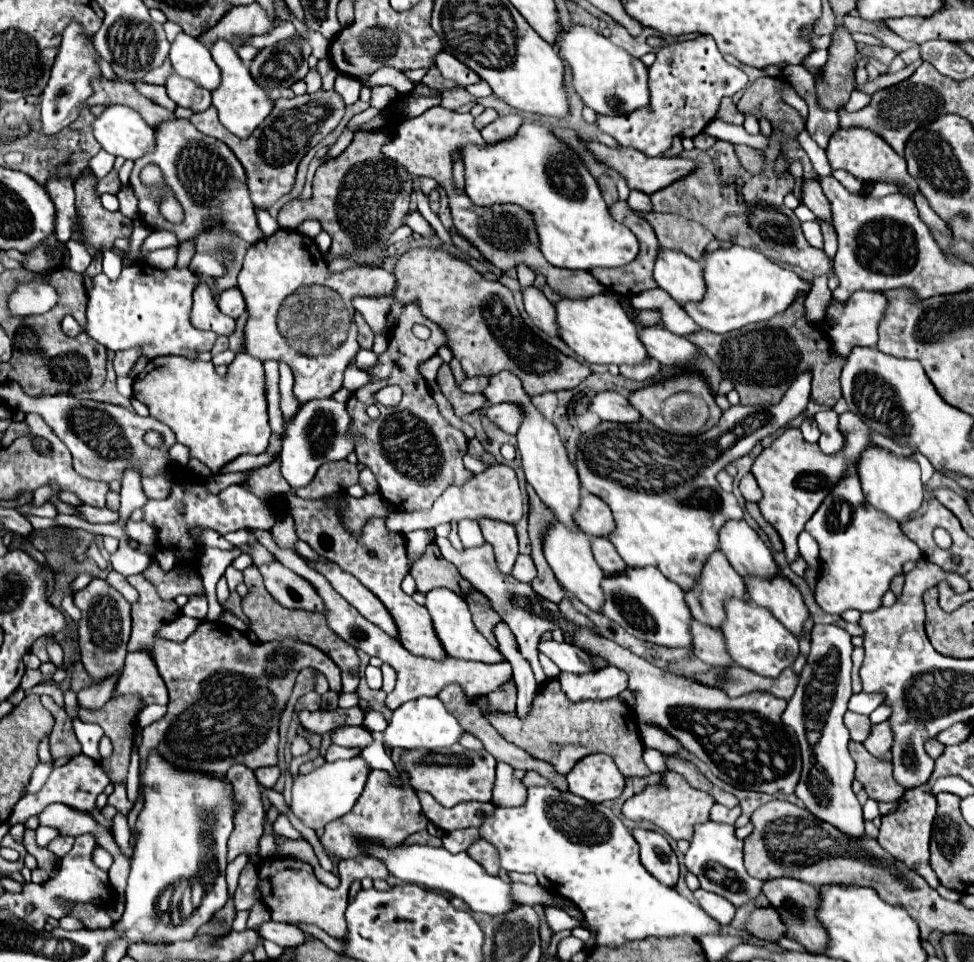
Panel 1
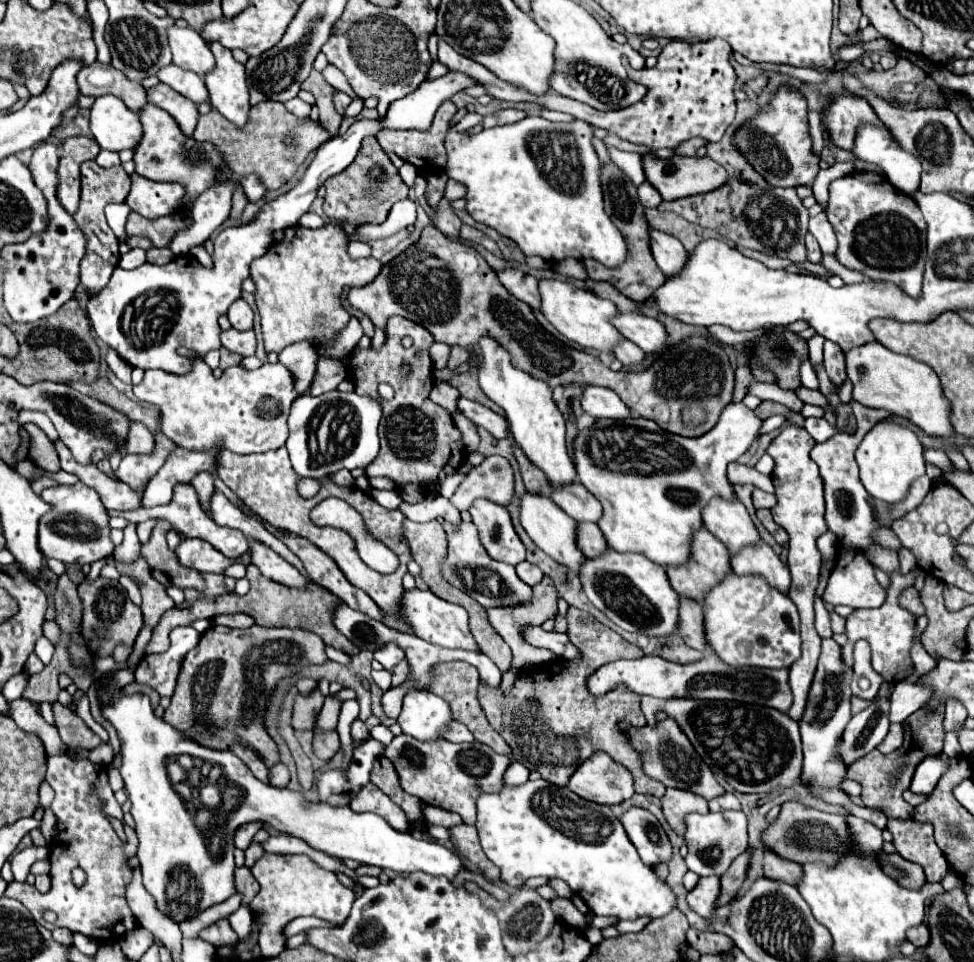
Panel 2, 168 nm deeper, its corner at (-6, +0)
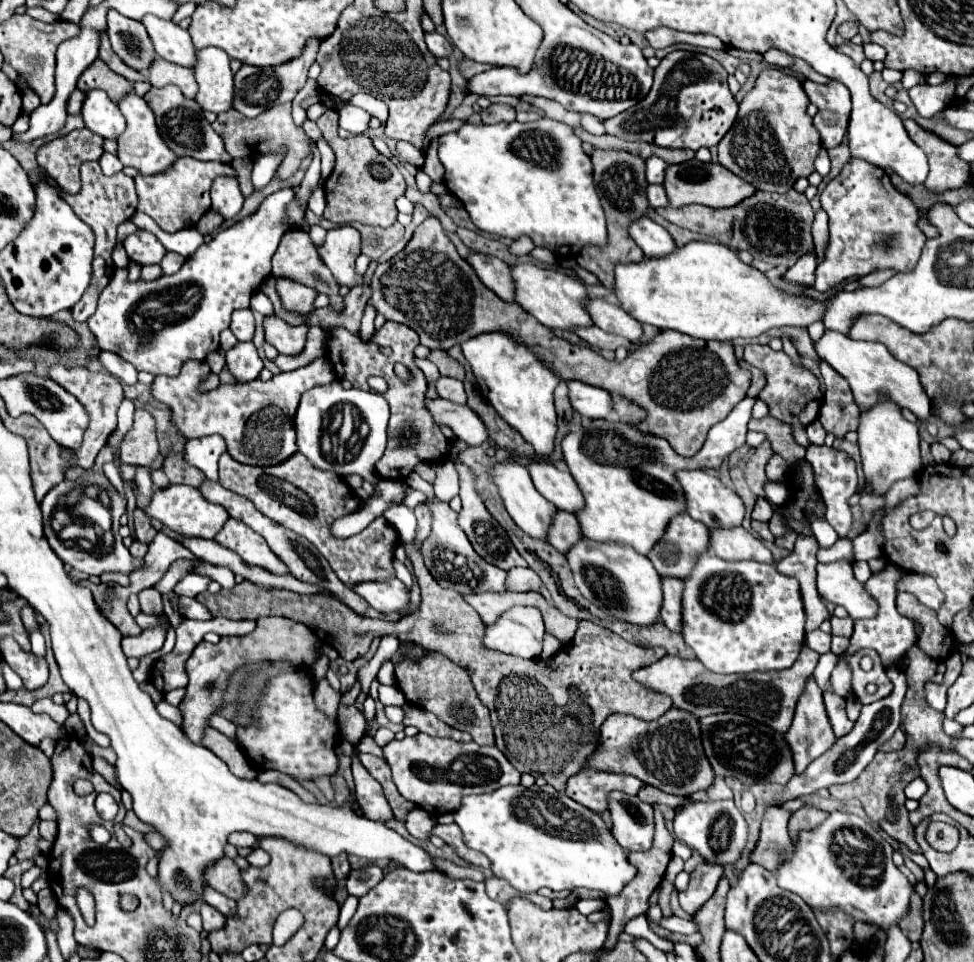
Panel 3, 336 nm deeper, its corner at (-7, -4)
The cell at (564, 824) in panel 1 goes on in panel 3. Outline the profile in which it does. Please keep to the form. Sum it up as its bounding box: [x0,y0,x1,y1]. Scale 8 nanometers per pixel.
[452,785,636,895]

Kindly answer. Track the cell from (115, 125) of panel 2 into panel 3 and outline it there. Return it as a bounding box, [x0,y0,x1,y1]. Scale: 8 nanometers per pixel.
[82,89,126,137]

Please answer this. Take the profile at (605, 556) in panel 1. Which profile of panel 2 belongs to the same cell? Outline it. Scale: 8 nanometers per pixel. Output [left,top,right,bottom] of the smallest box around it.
[577,523,609,559]

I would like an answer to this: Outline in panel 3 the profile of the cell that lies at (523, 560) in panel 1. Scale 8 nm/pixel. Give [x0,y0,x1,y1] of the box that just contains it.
[506,567,542,591]

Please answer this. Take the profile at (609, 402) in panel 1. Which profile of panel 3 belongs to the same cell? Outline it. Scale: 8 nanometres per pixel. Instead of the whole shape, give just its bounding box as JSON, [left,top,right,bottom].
[566,381,612,419]

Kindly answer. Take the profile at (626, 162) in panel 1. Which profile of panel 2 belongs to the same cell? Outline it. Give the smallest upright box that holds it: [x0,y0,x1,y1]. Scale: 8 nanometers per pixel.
[643,153,727,201]

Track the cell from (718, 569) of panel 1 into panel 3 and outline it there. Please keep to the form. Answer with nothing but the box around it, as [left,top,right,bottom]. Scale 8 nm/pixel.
[646,513,708,577]

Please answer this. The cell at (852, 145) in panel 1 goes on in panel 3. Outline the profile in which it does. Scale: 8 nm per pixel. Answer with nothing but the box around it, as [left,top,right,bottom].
[802,79,850,149]

